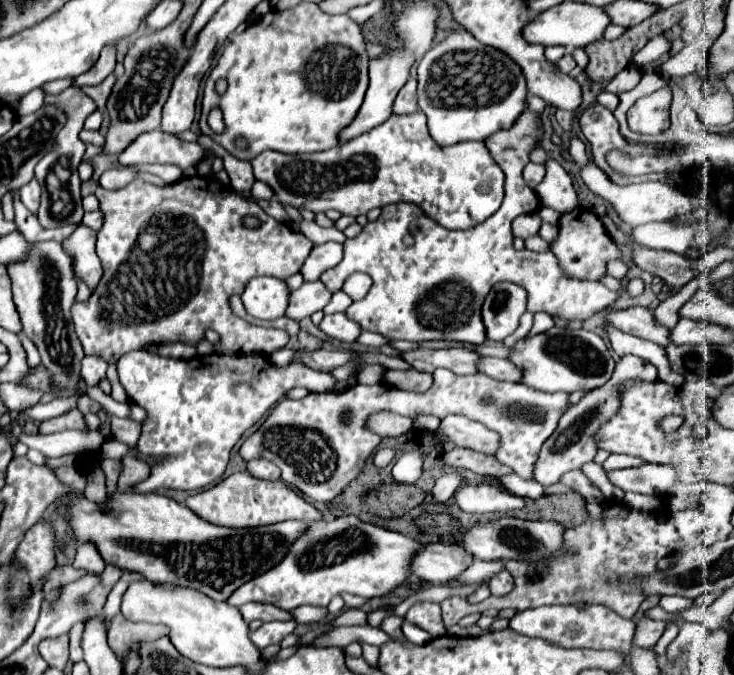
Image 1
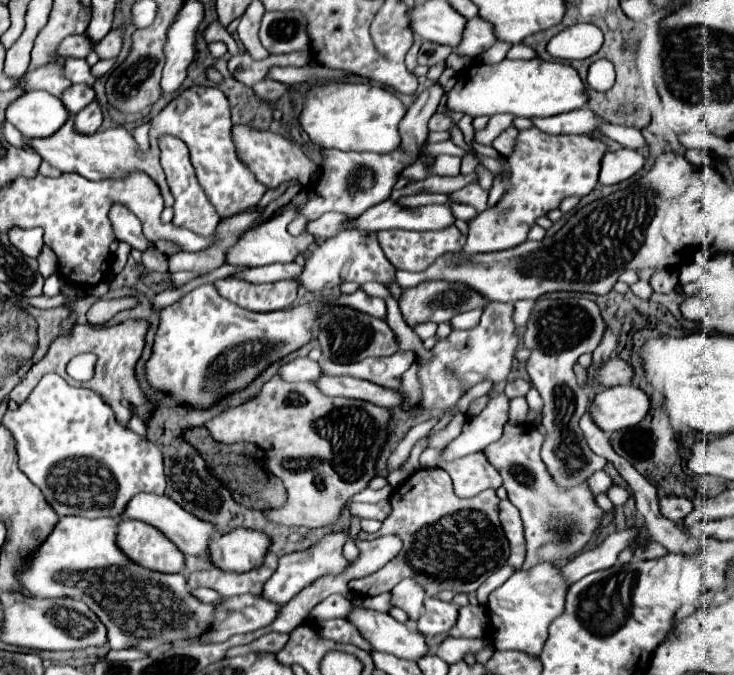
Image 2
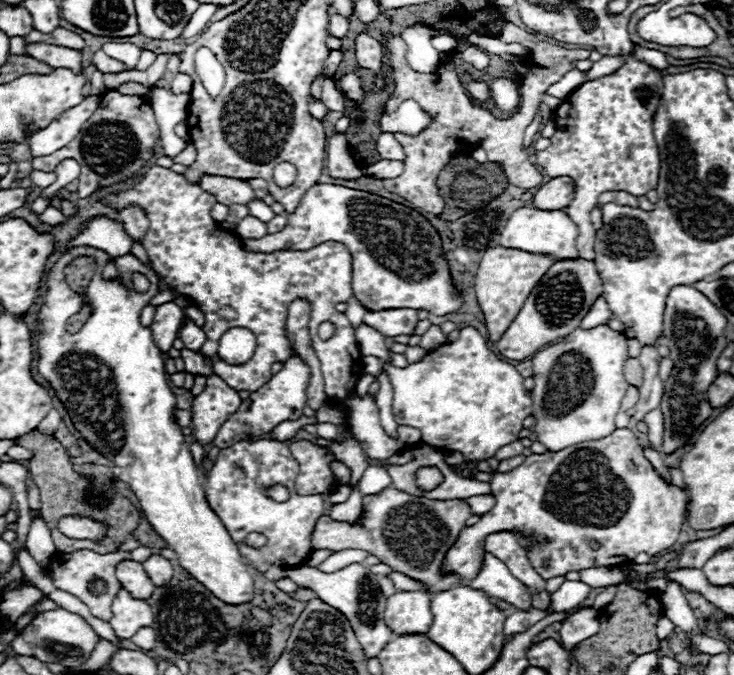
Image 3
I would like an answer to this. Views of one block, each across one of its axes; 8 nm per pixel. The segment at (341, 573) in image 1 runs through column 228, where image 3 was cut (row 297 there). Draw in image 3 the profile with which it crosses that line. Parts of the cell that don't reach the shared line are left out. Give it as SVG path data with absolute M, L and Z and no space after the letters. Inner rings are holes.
M598 296L592 304L592 308L588 310L588 314L584 316L584 320L580 322L580 328L594 328L594 326L600 326L600 324L608 324L610 320L614 318L612 310L608 308L604 296Z

